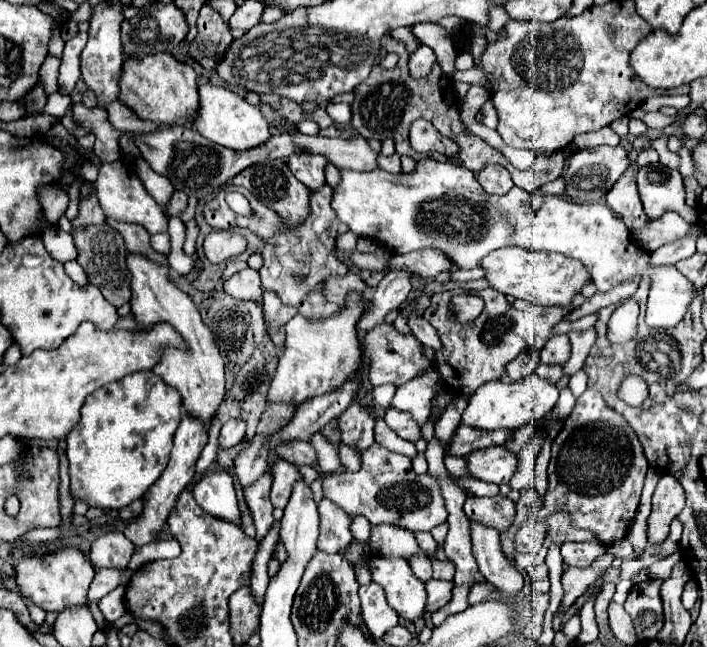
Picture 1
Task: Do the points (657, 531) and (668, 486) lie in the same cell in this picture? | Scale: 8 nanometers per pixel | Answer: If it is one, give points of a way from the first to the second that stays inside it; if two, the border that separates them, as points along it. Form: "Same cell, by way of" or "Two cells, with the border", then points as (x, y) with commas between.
Same cell, by way of (665, 507)

